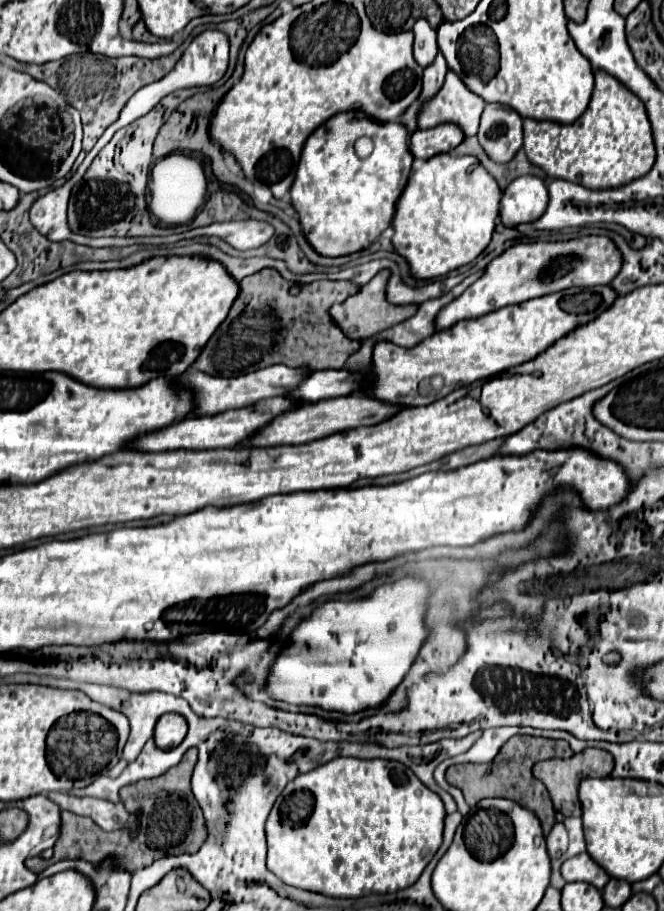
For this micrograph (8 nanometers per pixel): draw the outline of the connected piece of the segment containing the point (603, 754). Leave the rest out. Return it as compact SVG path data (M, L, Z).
M584 749L582 753L572 755L570 759L548 759L534 765L534 777L540 779L554 801L554 809L564 817L582 817L582 805L578 799L578 785L588 777L610 777L614 769L614 757L604 749Z

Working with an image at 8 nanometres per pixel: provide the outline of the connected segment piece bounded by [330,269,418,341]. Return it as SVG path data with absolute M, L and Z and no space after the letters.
M384 269L380 271L370 283L366 283L360 293L348 297L344 303L340 305L334 305L330 309L332 313L332 319L340 325L340 329L344 331L346 337L350 339L358 339L358 341L364 341L380 331L386 331L406 319L410 319L416 311L418 311L418 305L394 305L386 299L386 285L388 285L388 279L390 279L390 271Z

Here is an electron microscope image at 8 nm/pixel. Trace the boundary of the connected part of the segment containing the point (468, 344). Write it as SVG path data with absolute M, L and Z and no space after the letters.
M610 285L566 289L548 297L492 311L480 319L456 323L452 329L434 333L428 341L424 341L424 345L416 345L416 349L400 349L390 341L378 341L374 345L372 373L376 373L376 381L380 381L380 385L376 385L376 389L368 395L406 407L430 405L456 389L532 361L558 339L610 309L618 297L620 295Z

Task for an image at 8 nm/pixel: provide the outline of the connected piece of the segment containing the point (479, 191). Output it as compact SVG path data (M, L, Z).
M440 153L432 159L415 159L412 169L416 171L410 175L406 189L396 205L396 215L392 221L396 233L392 237L392 243L396 251L408 259L412 275L416 279L434 279L452 269L472 263L488 247L488 241L492 239L500 217L502 191L496 179L480 165L474 155L452 157L450 153Z

